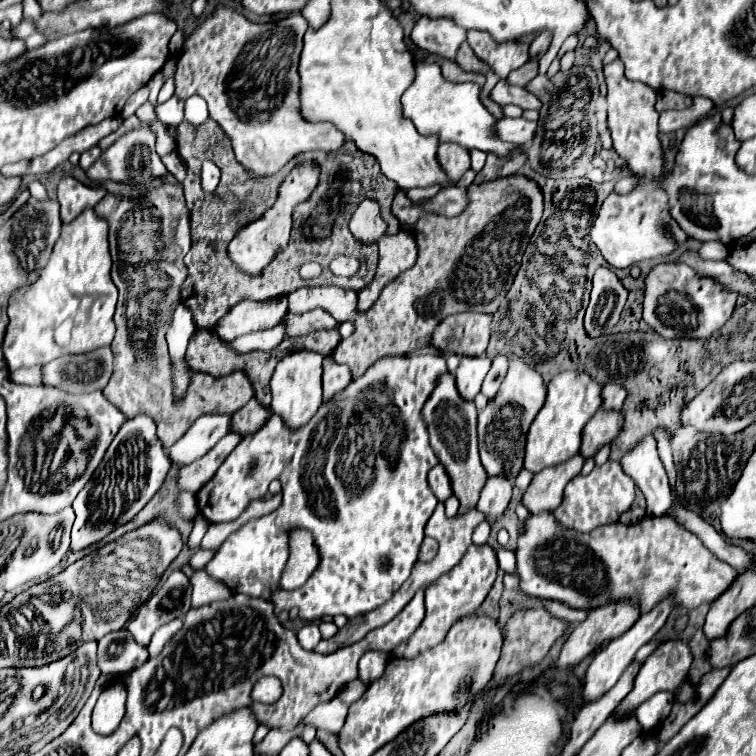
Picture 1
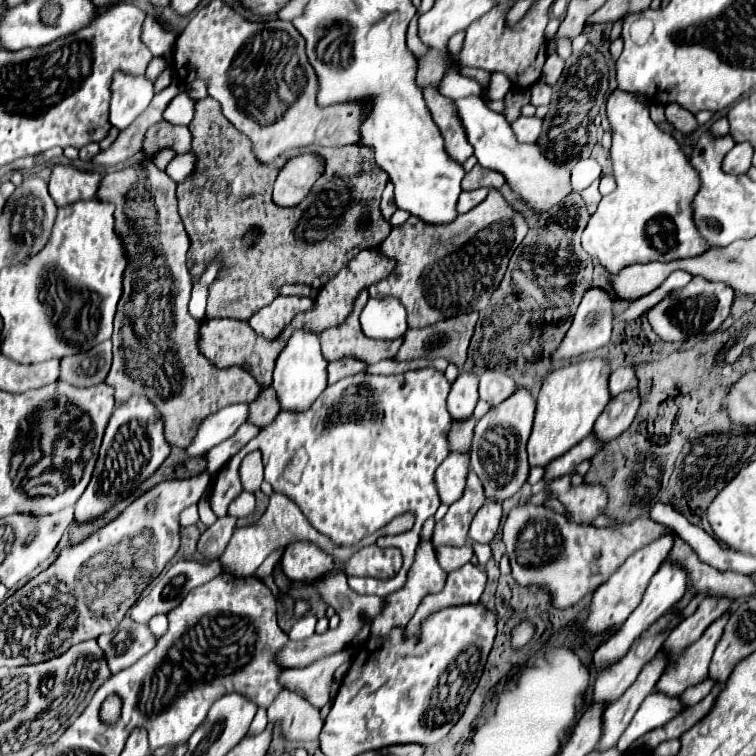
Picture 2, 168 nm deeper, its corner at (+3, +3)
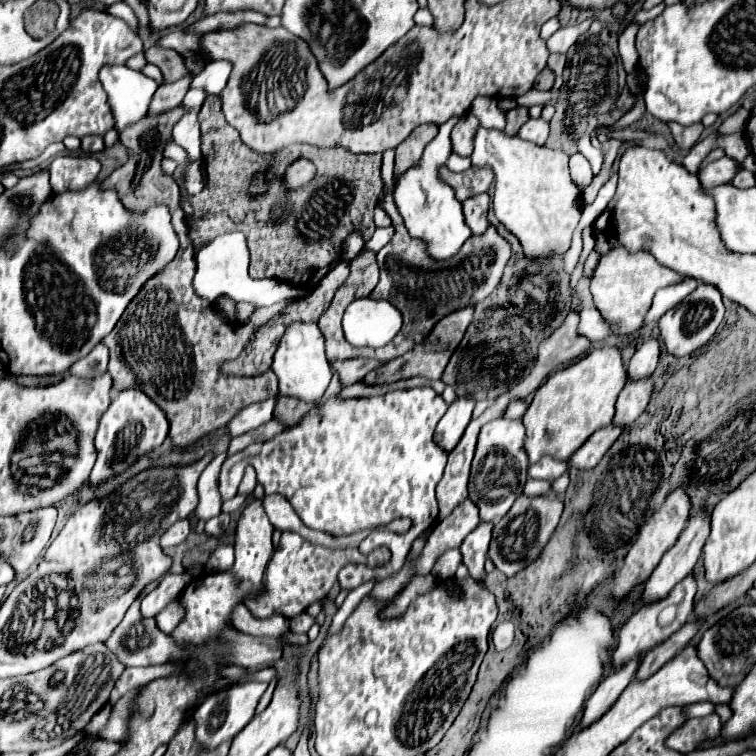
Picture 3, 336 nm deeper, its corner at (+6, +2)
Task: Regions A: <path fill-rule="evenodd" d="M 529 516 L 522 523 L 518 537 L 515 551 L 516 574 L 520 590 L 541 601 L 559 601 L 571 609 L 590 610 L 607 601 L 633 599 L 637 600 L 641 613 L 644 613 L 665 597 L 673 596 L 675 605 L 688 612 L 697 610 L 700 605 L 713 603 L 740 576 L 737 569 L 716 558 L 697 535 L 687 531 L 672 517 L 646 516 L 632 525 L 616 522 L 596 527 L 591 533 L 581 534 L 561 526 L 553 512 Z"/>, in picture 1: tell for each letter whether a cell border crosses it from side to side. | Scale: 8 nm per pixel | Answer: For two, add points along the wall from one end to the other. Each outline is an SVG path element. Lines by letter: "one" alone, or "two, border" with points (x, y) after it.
A: one

